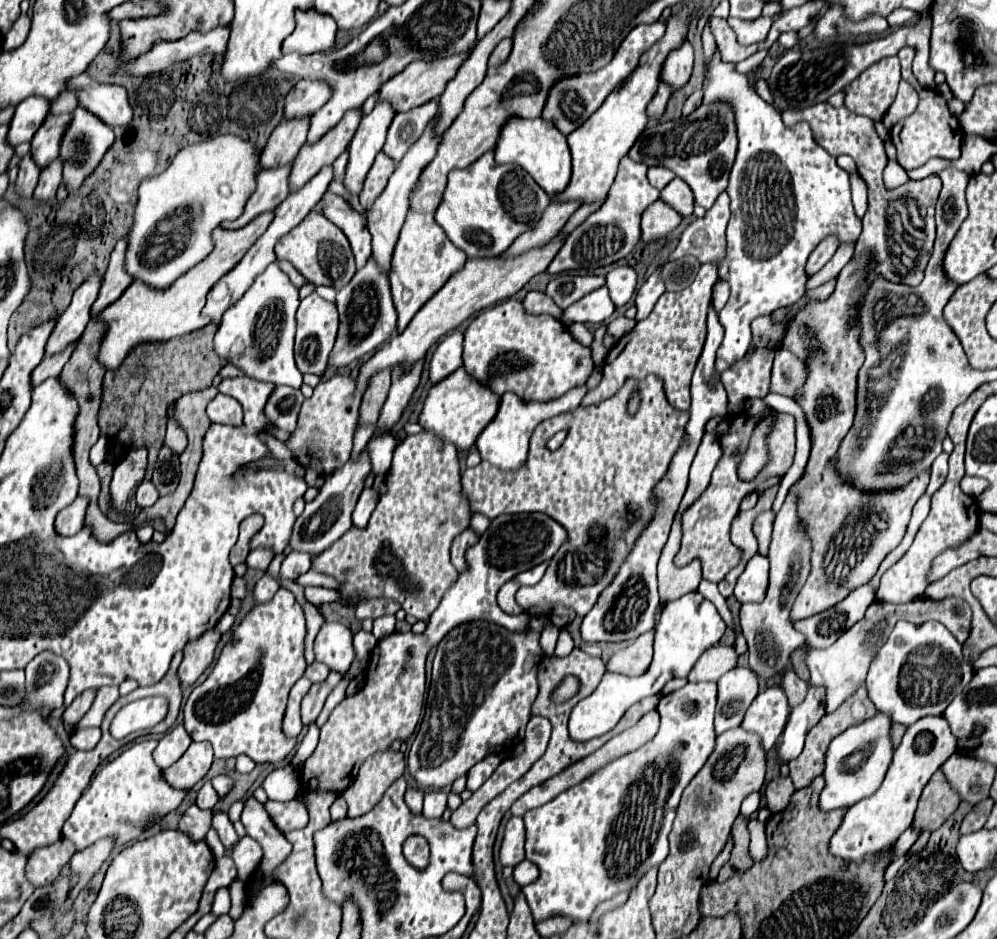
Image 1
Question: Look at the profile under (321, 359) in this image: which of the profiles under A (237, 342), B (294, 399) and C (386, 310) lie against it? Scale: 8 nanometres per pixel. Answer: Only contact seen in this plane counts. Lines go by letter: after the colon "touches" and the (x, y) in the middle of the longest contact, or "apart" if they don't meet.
A: touches (294, 341)
B: apart
C: touches (336, 333)

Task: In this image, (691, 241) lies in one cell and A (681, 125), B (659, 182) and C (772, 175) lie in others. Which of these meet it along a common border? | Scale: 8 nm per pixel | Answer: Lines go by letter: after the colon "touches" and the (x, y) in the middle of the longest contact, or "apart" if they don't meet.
A: touches (716, 199)
B: apart
C: touches (726, 226)

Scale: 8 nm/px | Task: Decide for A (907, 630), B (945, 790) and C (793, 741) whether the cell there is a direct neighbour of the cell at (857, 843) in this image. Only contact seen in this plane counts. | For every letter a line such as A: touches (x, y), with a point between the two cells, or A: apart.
A: touches (923, 717)
B: touches (920, 795)
C: apart

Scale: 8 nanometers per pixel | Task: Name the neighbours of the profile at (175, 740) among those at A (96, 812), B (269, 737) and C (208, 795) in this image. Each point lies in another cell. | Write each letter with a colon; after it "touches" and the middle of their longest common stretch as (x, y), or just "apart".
A: touches (157, 765)
B: touches (187, 731)
C: apart

